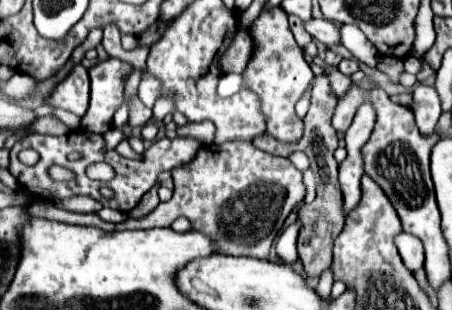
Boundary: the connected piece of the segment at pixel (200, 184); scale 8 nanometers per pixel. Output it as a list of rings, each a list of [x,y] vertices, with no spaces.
[[[225,142],[219,146],[203,146],[189,164],[177,166],[171,172],[175,172],[173,198],[161,202],[149,216],[139,220],[129,218],[123,224],[107,224],[97,214],[75,214],[59,210],[45,200],[33,202],[27,212],[31,216],[47,220],[79,226],[97,226],[103,230],[141,230],[155,226],[171,226],[179,216],[183,216],[191,222],[193,230],[217,242],[219,254],[267,258],[273,238],[281,230],[285,218],[297,206],[297,202],[303,202],[305,198],[301,172],[287,158],[267,154],[255,148],[251,142]]]

